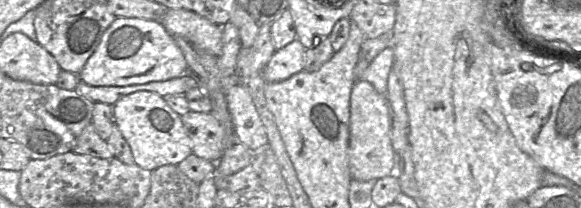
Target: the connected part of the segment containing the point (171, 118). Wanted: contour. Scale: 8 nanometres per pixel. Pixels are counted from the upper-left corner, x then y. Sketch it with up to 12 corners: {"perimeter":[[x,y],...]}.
{"perimeter":[[155,92],[113,105],[134,162],[152,172],[192,153],[181,116]]}

